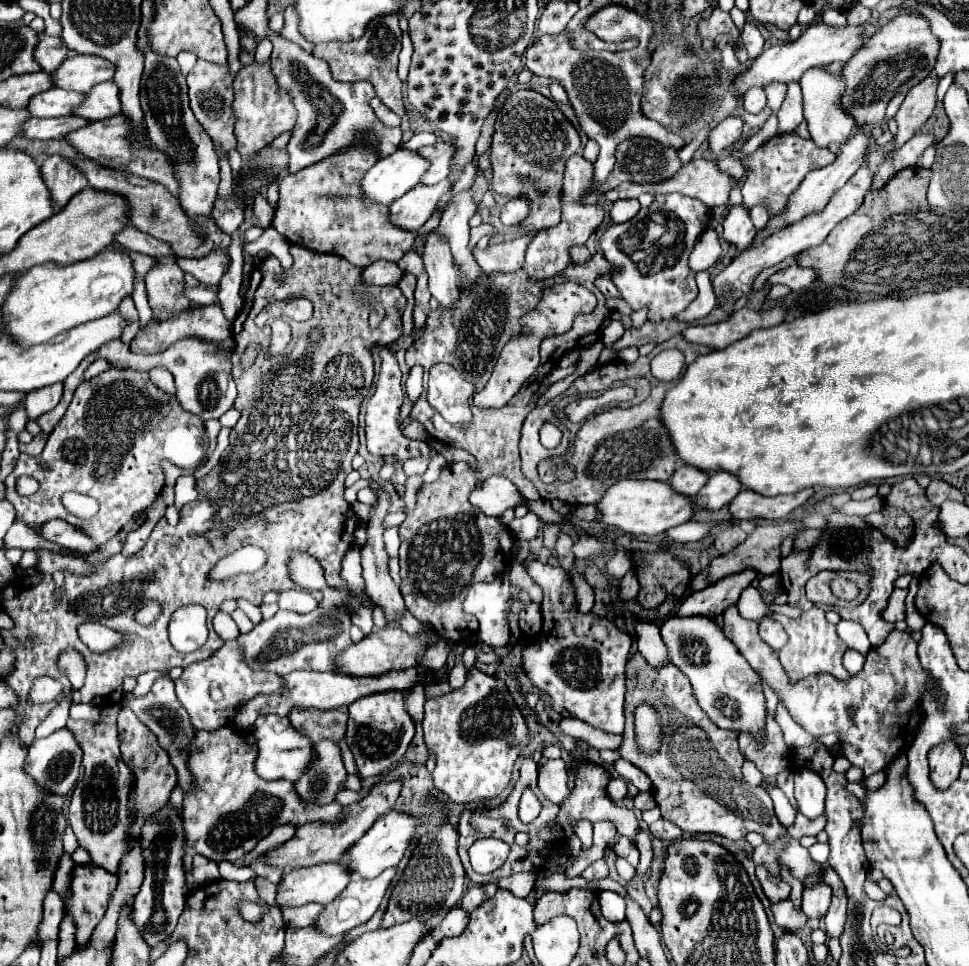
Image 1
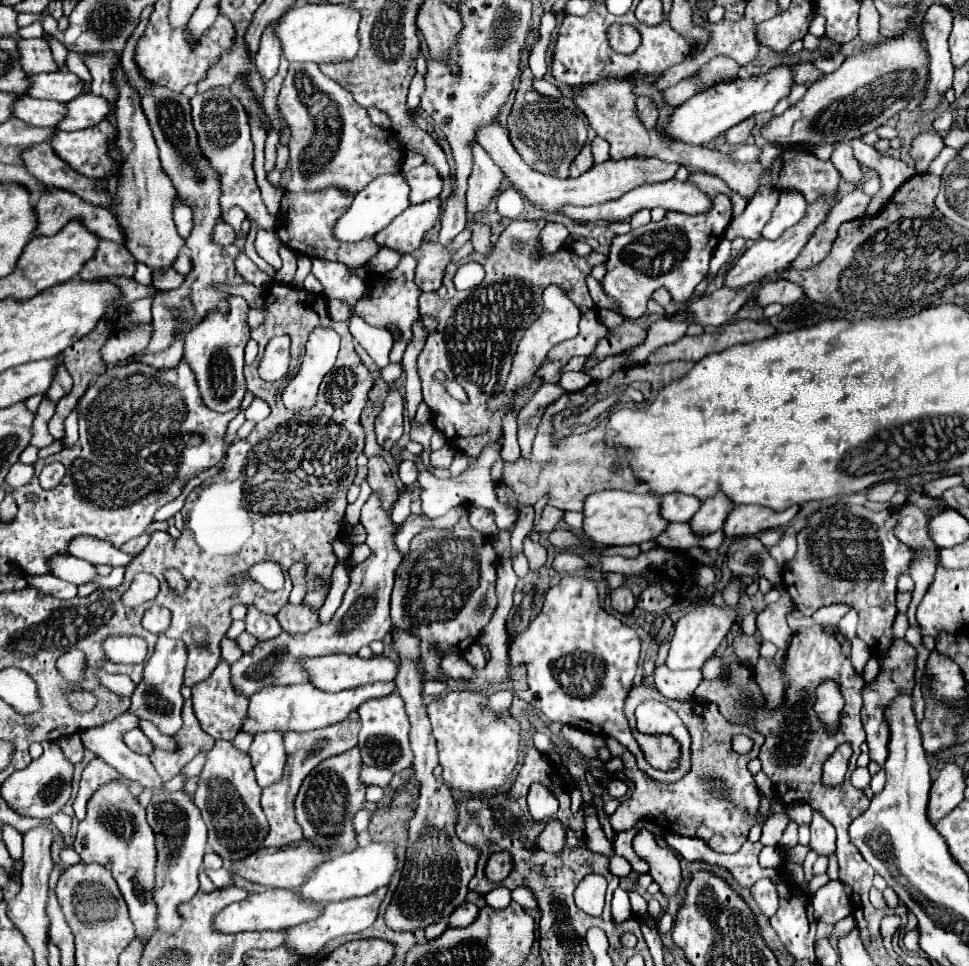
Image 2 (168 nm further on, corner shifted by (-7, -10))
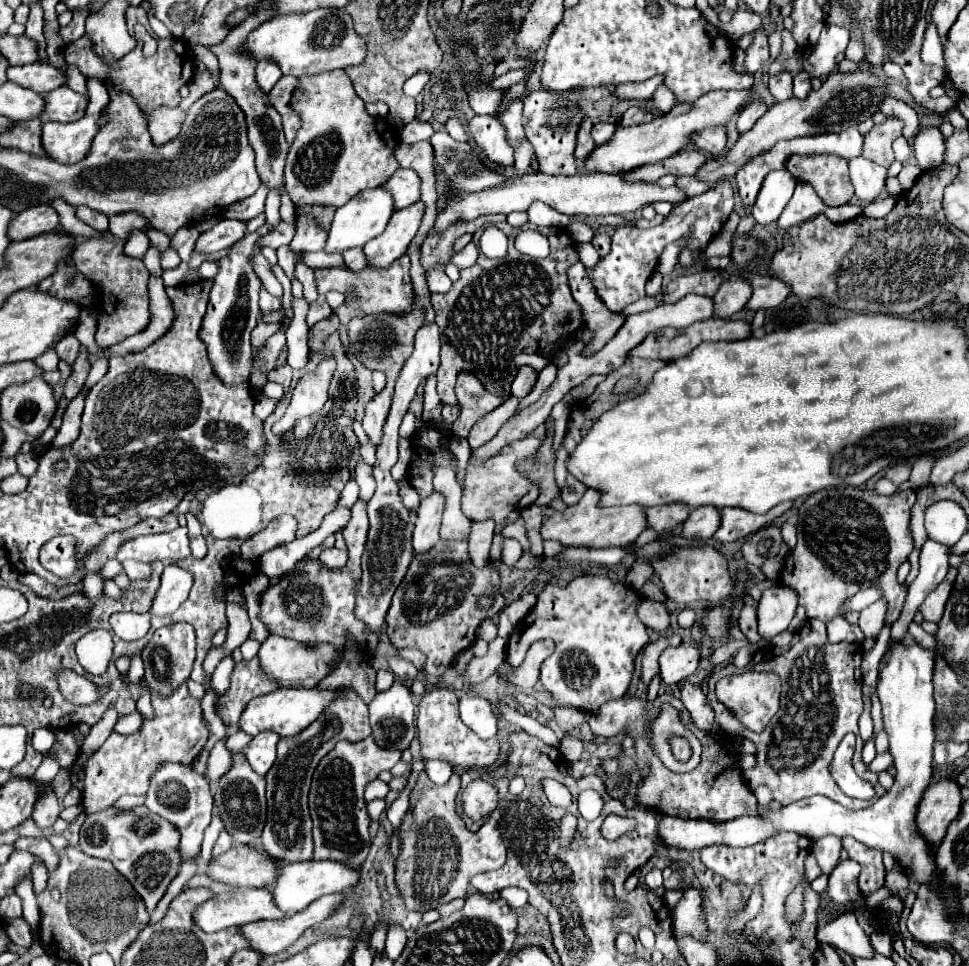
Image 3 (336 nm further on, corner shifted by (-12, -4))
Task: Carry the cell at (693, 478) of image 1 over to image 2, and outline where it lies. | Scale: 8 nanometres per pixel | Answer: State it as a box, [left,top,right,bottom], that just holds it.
[660,495,702,521]

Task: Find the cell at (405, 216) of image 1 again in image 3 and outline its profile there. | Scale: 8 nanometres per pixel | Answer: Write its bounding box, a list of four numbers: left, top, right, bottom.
[363,201,425,267]

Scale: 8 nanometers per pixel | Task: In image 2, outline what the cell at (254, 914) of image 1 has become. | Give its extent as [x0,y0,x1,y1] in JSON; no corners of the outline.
[214,889,322,933]

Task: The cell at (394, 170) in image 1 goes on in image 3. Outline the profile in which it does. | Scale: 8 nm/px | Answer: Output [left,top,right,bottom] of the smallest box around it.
[325,187,395,253]

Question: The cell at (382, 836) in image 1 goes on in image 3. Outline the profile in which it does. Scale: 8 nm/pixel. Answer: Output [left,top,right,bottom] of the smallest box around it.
[271,859,361,915]

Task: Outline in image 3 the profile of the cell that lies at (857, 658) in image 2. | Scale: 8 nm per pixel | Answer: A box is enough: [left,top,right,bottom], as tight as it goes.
[859,599,885,639]

